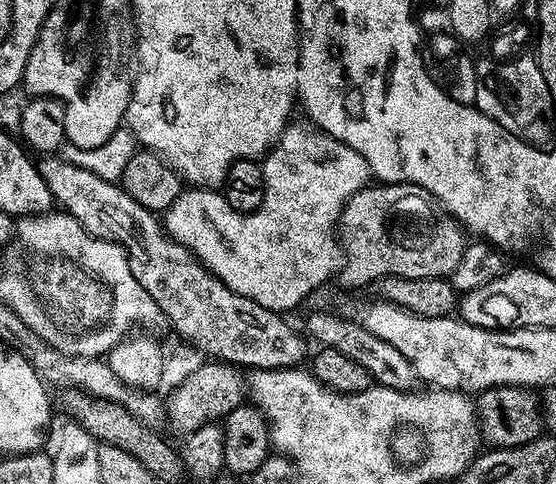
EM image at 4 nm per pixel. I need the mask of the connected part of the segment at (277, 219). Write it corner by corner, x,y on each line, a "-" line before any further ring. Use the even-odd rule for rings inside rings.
308,120
290,121
285,131
281,133
279,141
264,155
263,180
265,181
265,195
263,196
263,204
255,212
250,214
240,214
238,210
233,210
231,204
227,204
224,193
218,192
213,188
185,188
169,209
163,214
163,229
170,238
173,238
181,246
186,246
189,253
227,288
231,288
233,294
238,294
244,298
249,298
255,304
259,304
268,310
276,310
278,312
286,312
285,310
293,310
312,290
317,290
324,284
328,278
336,279
341,272
342,267
346,264
345,252
342,250
342,239
339,237
339,223
342,221
342,214
345,205
349,203
349,198
355,196
361,189
370,185
371,175
367,160
363,160
363,156
359,156
359,152
355,152
355,148
351,148
347,144
343,144
339,140
335,140
335,136
331,136
325,130
320,130
314,122

